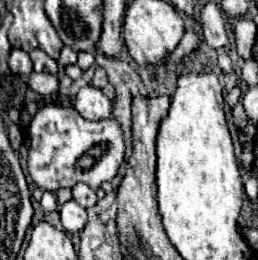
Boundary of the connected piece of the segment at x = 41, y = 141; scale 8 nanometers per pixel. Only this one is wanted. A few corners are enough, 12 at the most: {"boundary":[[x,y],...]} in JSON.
{"boundary":[[42,106],[28,174],[56,192],[92,190],[124,162],[116,118]]}

